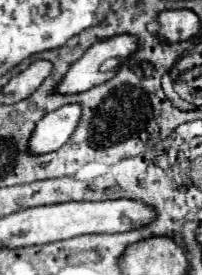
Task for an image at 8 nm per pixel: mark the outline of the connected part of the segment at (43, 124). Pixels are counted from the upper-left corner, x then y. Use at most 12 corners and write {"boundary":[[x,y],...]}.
{"boundary":[[80,104],[46,114],[36,124],[28,150],[46,154],[70,140]]}

